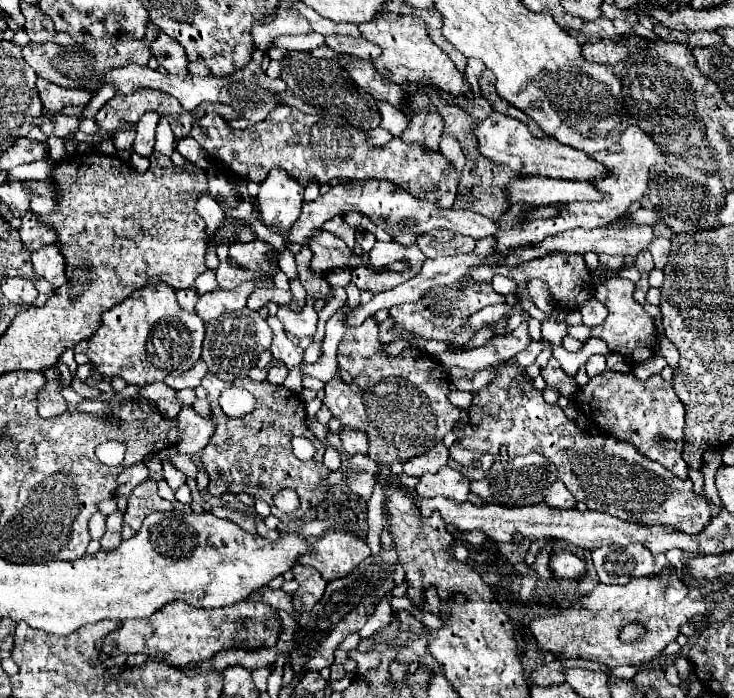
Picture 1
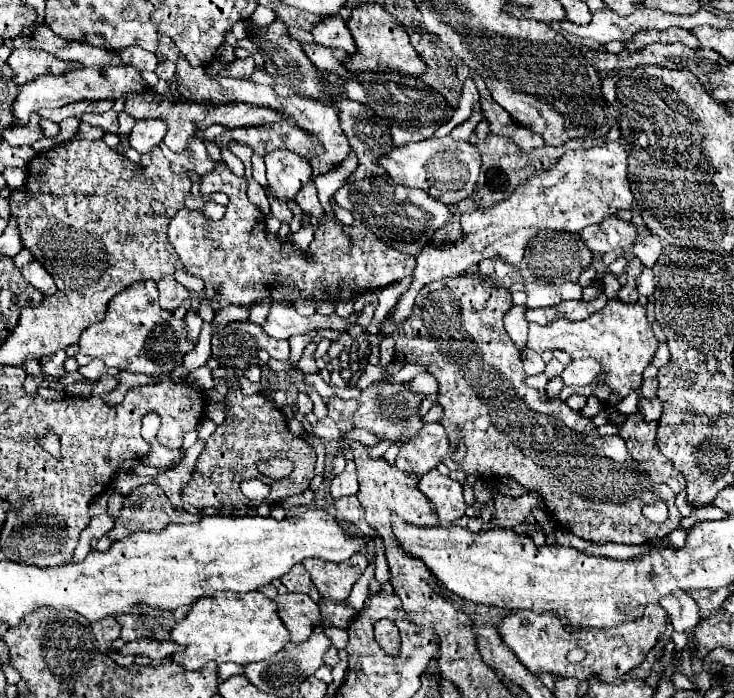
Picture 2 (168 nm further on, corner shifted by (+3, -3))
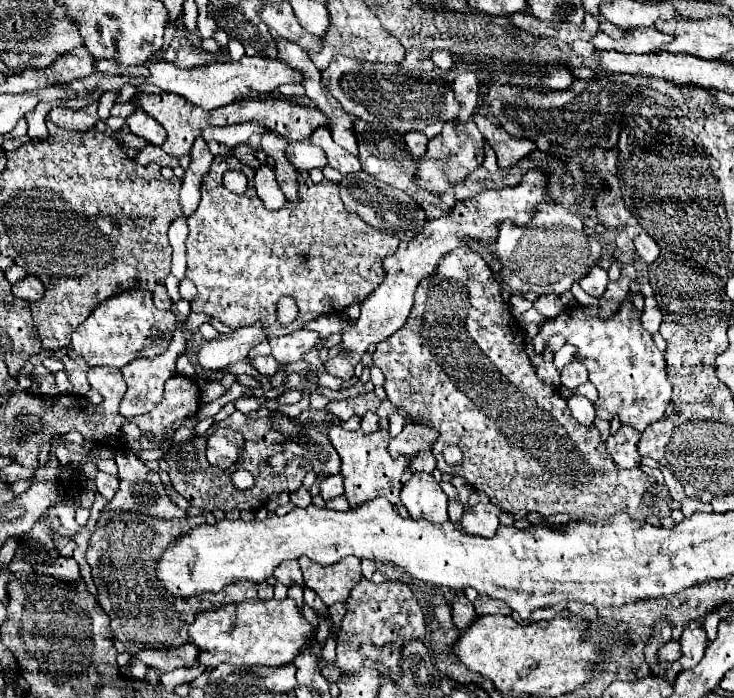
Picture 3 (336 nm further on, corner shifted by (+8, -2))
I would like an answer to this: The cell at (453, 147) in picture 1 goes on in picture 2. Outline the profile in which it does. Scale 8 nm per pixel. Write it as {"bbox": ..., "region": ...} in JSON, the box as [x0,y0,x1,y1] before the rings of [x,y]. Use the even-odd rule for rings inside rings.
{"bbox":[452,102,482,140],"region":[[[476,102],[476,104],[474,104],[474,110],[472,110],[472,116],[470,116],[466,122],[458,124],[458,126],[452,130],[452,138],[454,138],[454,140],[466,140],[466,138],[470,138],[472,132],[476,130],[476,126],[480,124],[480,120],[482,120],[482,108],[480,108],[480,104]]]}

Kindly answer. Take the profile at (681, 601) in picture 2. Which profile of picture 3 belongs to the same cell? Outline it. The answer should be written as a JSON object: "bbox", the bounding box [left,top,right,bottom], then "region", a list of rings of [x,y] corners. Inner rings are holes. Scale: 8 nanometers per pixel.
{"bbox":[679,621,707,669],"region":[[[687,621],[685,623],[685,629],[681,633],[681,639],[679,639],[679,645],[681,645],[681,667],[683,669],[691,669],[695,667],[695,663],[699,663],[699,659],[703,657],[705,653],[705,647],[707,647],[707,635],[701,627],[699,621]]]}

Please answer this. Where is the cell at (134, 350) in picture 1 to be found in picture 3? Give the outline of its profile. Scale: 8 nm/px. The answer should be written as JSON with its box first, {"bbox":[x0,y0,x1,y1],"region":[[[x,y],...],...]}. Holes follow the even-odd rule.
{"bbox":[71,289,177,367],"region":[[[129,289],[103,301],[71,335],[71,357],[81,357],[89,367],[125,367],[139,357],[157,357],[169,349],[177,317],[173,311],[161,311],[153,305],[151,291]]]}

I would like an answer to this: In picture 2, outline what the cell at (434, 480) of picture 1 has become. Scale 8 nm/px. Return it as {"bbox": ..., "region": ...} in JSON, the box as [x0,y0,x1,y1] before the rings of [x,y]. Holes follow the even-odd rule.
{"bbox":[418,468,466,526],"region":[[[436,468],[420,478],[418,488],[434,504],[440,526],[450,526],[464,516],[466,504],[462,496],[462,484],[438,474]]]}

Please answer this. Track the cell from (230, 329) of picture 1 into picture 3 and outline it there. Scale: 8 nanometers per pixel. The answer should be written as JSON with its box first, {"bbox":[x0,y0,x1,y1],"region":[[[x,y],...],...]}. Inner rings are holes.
{"bbox":[269,329,319,363],"region":[[[299,329],[289,335],[269,339],[269,345],[273,349],[273,357],[279,363],[295,363],[301,361],[305,353],[309,353],[313,347],[319,345],[319,333]]]}

